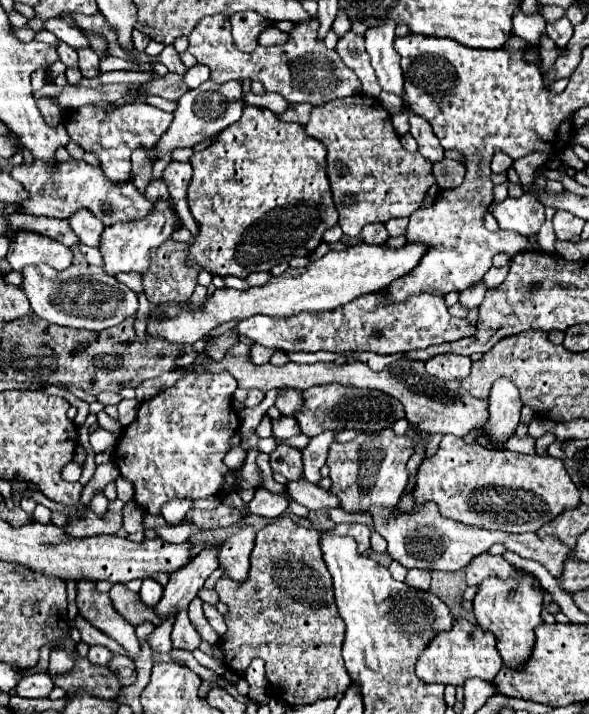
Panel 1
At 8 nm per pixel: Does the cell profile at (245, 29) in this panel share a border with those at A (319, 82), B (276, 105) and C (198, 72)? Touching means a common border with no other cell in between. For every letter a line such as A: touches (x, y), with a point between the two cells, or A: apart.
A: touches (235, 42)
B: apart
C: apart

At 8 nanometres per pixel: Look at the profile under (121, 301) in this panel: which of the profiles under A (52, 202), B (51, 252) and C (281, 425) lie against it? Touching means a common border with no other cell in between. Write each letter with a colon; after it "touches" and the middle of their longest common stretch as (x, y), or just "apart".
A: apart
B: touches (48, 266)
C: apart

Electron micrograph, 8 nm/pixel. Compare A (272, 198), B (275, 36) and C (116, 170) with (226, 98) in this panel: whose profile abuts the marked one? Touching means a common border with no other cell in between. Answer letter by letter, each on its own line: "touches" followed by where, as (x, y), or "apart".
A: touches (233, 123)
B: apart
C: touches (161, 136)

